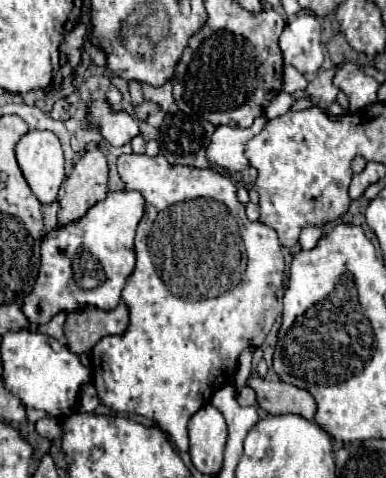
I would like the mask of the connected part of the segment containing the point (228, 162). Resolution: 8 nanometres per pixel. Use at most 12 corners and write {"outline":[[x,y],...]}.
{"outline":[[218,126],[206,150],[210,164],[228,172],[250,166],[244,146],[266,126]]}

